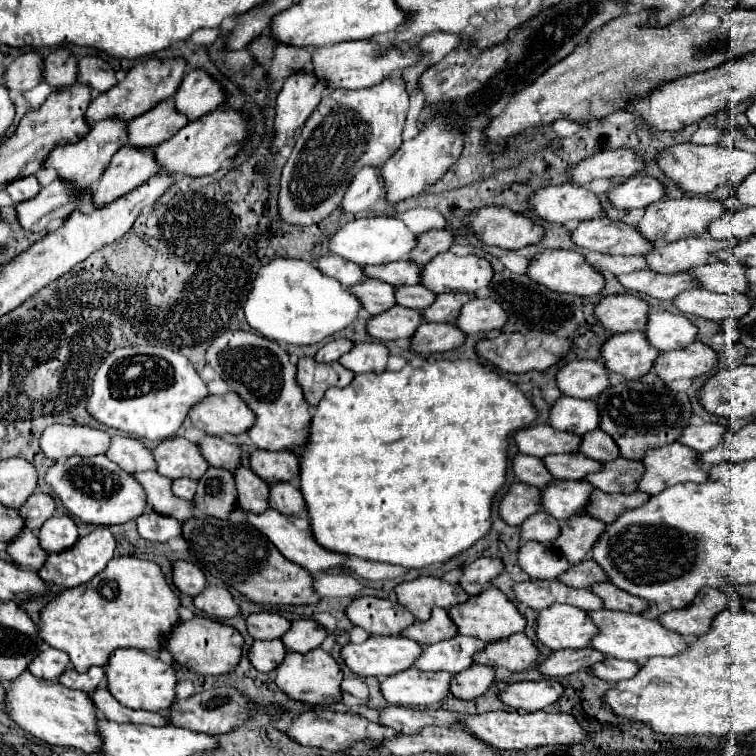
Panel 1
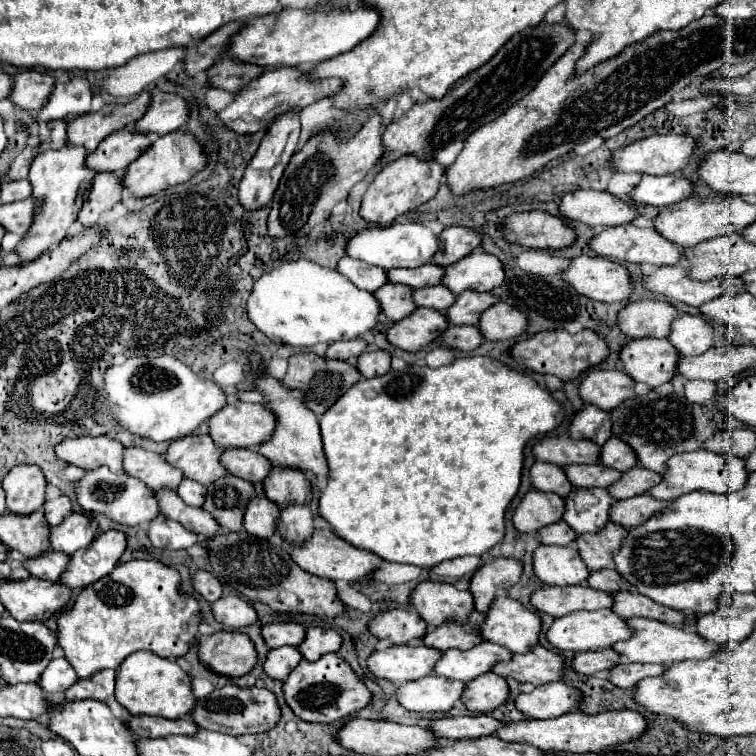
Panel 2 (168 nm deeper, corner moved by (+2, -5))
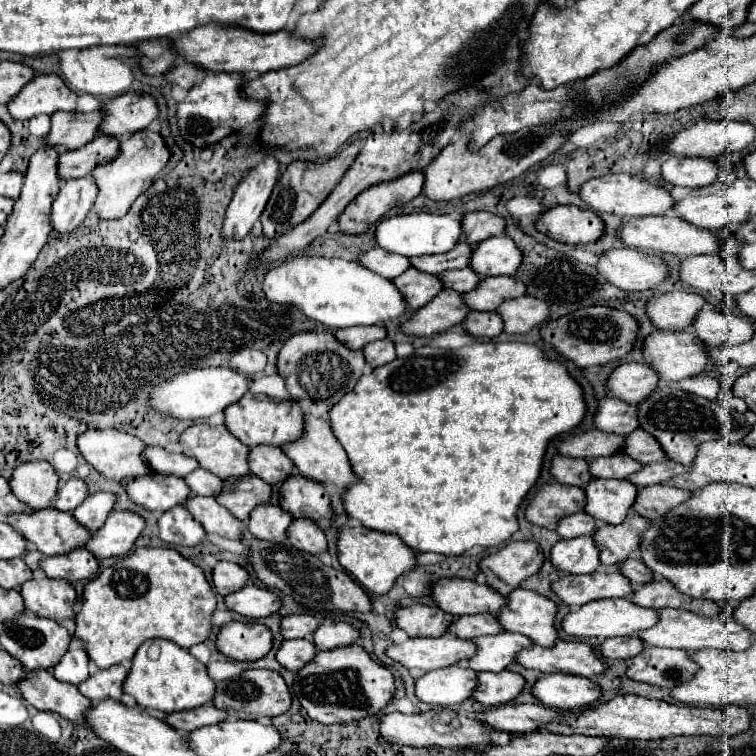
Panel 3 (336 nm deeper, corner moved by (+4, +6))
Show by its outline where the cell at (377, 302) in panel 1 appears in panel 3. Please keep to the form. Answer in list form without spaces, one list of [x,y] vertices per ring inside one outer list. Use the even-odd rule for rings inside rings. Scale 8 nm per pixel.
[[[413,267],[407,269],[403,275],[399,275],[397,279],[393,279],[393,283],[405,295],[407,305],[411,309],[421,309],[443,289],[441,279],[437,275],[429,275]]]

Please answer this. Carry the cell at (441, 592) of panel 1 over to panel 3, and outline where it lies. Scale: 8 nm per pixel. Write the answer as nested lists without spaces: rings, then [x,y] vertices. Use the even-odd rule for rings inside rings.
[[[443,579],[435,583],[433,597],[437,605],[451,615],[471,615],[471,613],[495,613],[505,607],[507,595],[497,593],[489,585],[479,585],[465,579]]]

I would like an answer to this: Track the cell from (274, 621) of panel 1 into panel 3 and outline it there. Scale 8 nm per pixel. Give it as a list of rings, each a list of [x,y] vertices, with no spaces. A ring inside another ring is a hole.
[[[289,615],[281,621],[281,633],[285,639],[311,637],[319,627],[319,619],[313,615]]]

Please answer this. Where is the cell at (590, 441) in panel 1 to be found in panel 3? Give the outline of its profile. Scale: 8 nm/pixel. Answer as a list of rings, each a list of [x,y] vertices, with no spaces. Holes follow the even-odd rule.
[[[637,429],[637,431],[633,431],[631,435],[627,435],[623,451],[625,451],[629,457],[633,457],[633,459],[637,459],[639,463],[643,463],[643,465],[655,463],[655,461],[665,461],[665,459],[667,459],[667,457],[665,457],[665,451],[663,451],[661,445],[659,445],[659,441],[657,441],[653,435],[645,433],[643,429]]]

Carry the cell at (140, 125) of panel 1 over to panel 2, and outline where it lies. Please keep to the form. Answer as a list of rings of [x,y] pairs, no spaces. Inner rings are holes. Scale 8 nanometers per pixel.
[[[133,126],[121,128],[119,132],[113,132],[87,156],[87,166],[95,172],[125,172],[127,164],[143,152],[143,148],[149,148],[155,136],[143,136],[143,132],[135,132]]]

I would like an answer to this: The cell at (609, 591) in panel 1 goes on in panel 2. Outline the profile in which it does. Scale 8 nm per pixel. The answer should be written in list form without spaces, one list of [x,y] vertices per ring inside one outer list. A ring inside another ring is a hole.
[[[613,592],[613,612],[617,616],[621,616],[623,620],[625,618],[633,618],[633,616],[643,616],[643,618],[651,618],[651,620],[663,620],[665,616],[679,616],[679,622],[675,624],[681,624],[685,620],[685,616],[681,612],[675,612],[667,606],[661,606],[657,602],[653,602],[651,598],[639,594],[639,592]]]

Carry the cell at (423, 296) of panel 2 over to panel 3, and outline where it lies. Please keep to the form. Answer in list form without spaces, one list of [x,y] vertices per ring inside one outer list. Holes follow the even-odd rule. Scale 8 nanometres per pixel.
[[[471,267],[443,273],[441,279],[443,279],[443,283],[445,283],[447,289],[455,289],[455,291],[459,291],[459,293],[469,293],[469,291],[473,291],[473,289],[479,285],[479,281],[481,281],[479,273],[475,273]]]

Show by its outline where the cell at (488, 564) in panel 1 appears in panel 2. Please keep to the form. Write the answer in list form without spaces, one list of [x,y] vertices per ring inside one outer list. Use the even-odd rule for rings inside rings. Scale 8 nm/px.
[[[495,558],[483,564],[471,578],[469,592],[475,600],[475,610],[485,612],[493,602],[497,590],[507,590],[521,576],[521,562],[511,558]]]

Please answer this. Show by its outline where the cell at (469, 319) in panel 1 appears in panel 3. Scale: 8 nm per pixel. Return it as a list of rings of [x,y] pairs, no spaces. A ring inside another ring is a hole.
[[[517,297],[505,301],[499,309],[507,333],[527,333],[549,319],[549,305],[537,297]]]

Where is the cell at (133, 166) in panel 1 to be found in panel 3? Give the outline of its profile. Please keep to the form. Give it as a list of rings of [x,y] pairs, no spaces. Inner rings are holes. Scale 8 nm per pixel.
[[[93,177],[65,181],[53,201],[49,223],[53,233],[69,233],[81,225],[87,211],[93,207],[97,197],[97,185]]]

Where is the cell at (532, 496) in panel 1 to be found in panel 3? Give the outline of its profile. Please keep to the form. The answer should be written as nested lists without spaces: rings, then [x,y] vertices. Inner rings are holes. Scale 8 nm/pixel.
[[[561,483],[545,485],[529,503],[525,517],[539,527],[553,527],[571,513],[585,511],[585,491]]]

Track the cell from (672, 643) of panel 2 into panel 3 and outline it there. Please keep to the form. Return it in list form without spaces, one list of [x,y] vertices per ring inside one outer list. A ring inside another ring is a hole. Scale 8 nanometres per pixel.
[[[661,609],[659,617],[661,619],[659,619],[657,625],[639,633],[639,637],[647,645],[677,647],[677,649],[685,649],[685,651],[691,653],[691,651],[701,651],[701,649],[707,649],[707,647],[727,649],[727,651],[745,651],[753,643],[751,631],[747,631],[743,625],[739,625],[733,615],[725,615],[725,617],[715,619],[715,617],[697,615],[697,613],[691,613],[691,611],[685,611],[685,609]]]

